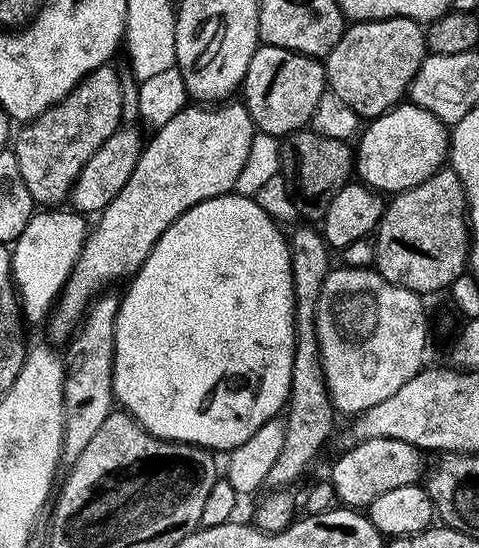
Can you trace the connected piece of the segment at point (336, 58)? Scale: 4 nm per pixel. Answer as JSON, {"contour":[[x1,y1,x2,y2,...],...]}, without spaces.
{"contour":[[379,18,375,22,357,22,352,21,350,25,344,29,341,40,337,40,337,44,333,44,333,48,325,56,325,65,327,68,327,84,330,90,337,92,337,96,341,96,341,100,345,100,345,104,349,104,349,108,353,108,353,112,359,114,360,119,370,120,379,118,387,110,392,110,395,106,400,105,408,97,411,89,411,81,413,76,417,76,417,68,421,68,421,64,426,60,427,53,427,35,422,25,414,18]]}

